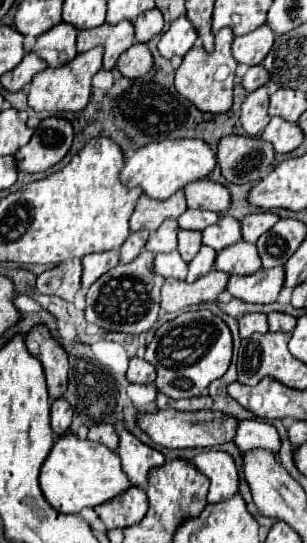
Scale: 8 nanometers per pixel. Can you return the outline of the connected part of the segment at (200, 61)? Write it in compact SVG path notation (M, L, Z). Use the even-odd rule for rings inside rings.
M229 27L221 29L215 35L215 51L207 53L199 43L191 47L191 51L183 57L183 63L179 65L177 73L175 73L175 87L177 91L193 101L197 105L197 109L201 111L209 111L209 113L225 113L231 109L233 105L233 73L235 73L235 65L237 61L231 55L231 41L233 41L233 31ZM219 65L227 65L231 69L231 75L225 81L217 81L215 79L215 71Z

